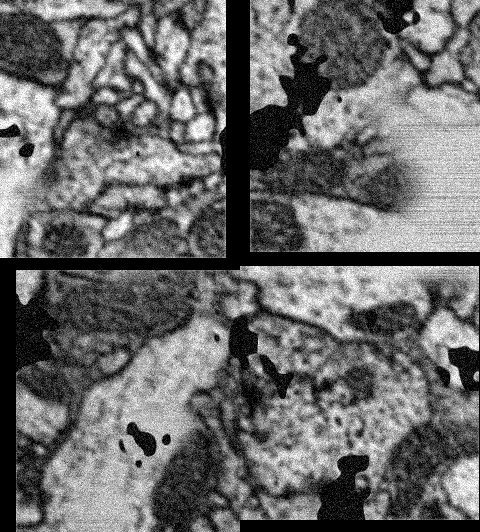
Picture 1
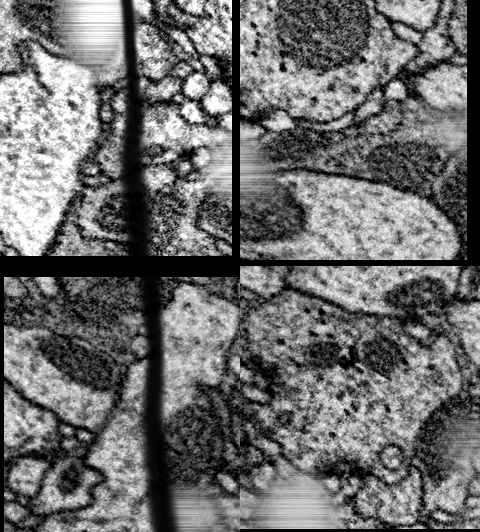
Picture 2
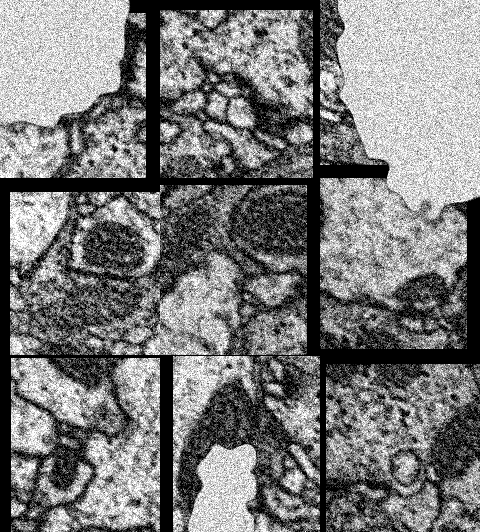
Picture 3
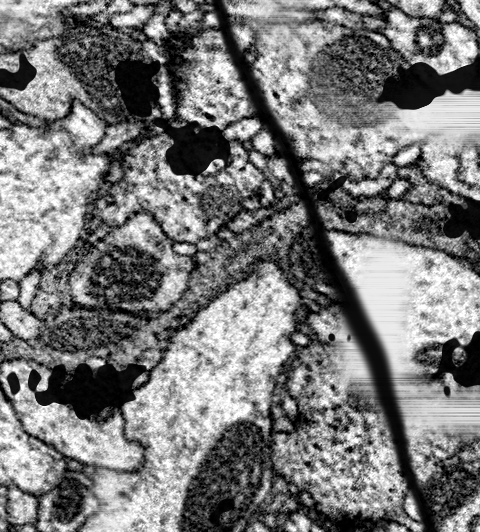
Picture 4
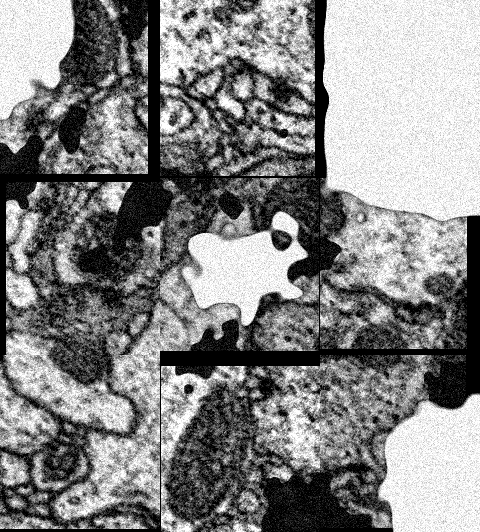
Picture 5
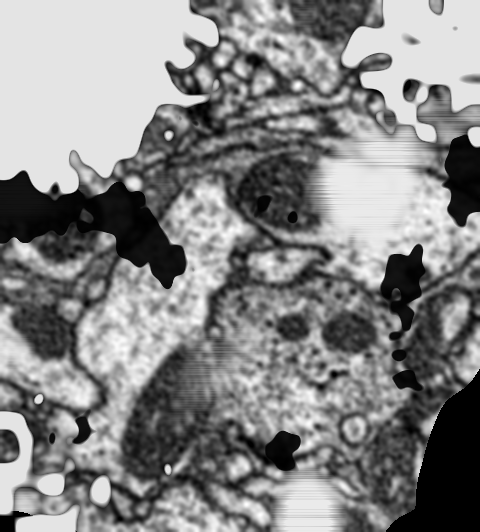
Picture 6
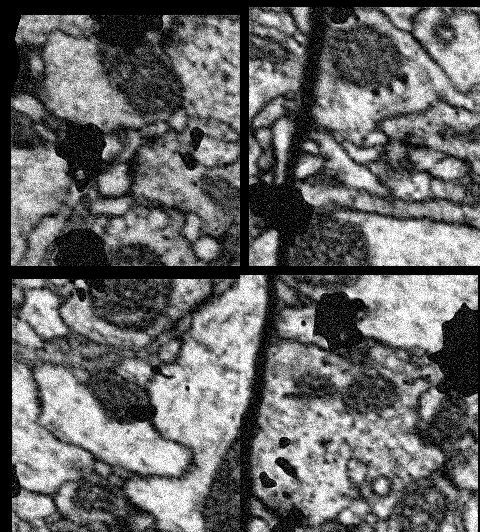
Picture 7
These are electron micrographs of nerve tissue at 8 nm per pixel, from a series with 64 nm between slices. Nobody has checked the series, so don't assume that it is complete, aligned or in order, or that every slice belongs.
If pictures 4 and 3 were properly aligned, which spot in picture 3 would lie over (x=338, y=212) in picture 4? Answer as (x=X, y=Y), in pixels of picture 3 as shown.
(x=324, y=142)

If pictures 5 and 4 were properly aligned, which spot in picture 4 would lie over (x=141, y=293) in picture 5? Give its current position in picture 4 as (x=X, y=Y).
(x=157, y=328)

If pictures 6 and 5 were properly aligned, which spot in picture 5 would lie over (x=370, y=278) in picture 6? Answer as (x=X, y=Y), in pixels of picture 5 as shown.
(x=396, y=290)

